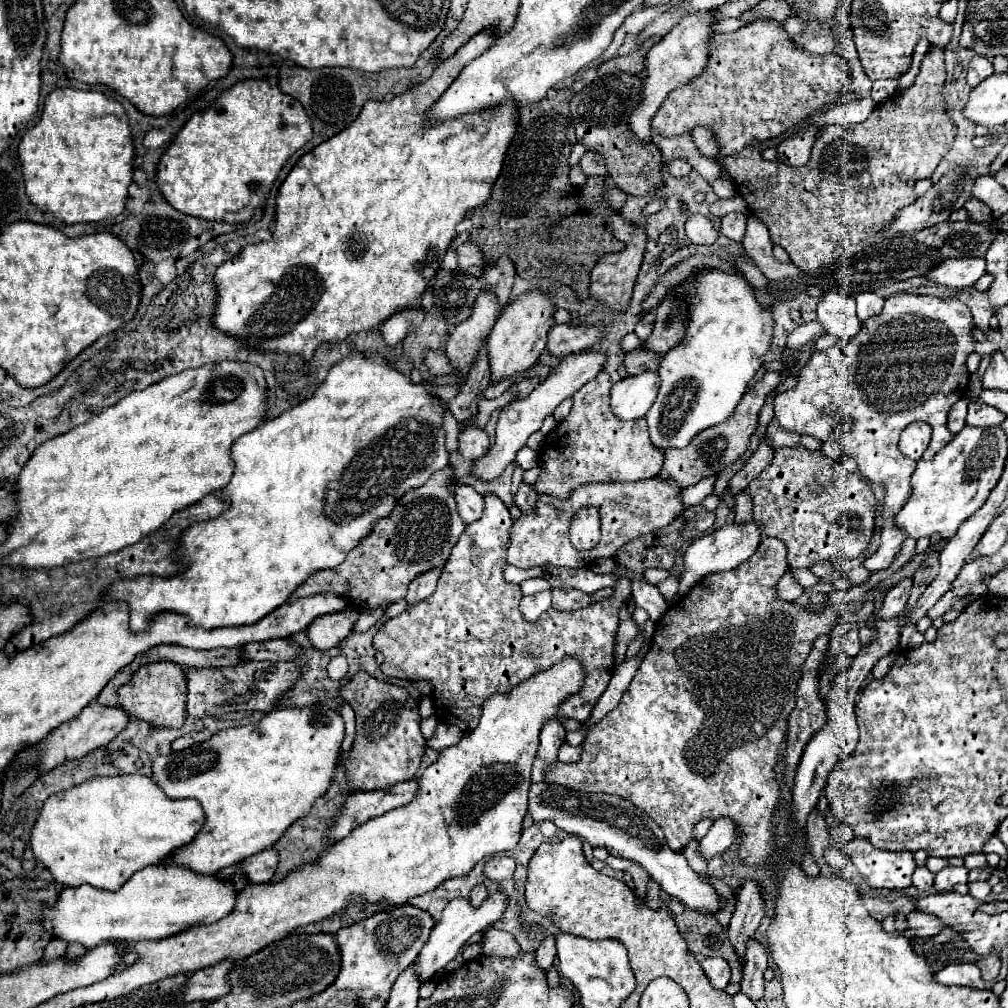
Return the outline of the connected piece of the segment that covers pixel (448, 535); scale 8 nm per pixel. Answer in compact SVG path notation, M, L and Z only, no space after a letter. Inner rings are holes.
M450 463L442 471L436 471L422 487L410 489L396 501L388 517L376 519L372 531L350 549L344 563L334 569L312 573L304 583L300 583L300 589L288 597L288 603L318 593L334 593L344 597L348 607L358 611L376 611L404 599L408 583L414 577L442 567L448 561L452 547L466 529L454 501L456 483L456 469Z

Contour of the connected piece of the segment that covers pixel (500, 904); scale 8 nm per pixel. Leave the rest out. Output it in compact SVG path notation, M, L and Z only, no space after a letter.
M494 891L492 895L488 895L480 907L474 907L470 903L468 897L458 897L452 899L446 909L442 911L442 917L436 921L436 925L430 931L430 937L426 941L426 945L420 951L420 961L416 961L416 971L420 975L422 981L428 981L434 973L440 973L446 969L446 965L456 957L458 949L474 935L474 933L482 933L484 929L488 929L490 925L494 925L498 919L502 919L504 911L510 907L510 895L506 891Z

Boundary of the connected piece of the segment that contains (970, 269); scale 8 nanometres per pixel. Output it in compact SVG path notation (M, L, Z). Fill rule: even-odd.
M962 257L940 263L936 269L932 269L932 273L926 273L926 277L944 287L964 289L974 285L984 273L986 261L982 257Z

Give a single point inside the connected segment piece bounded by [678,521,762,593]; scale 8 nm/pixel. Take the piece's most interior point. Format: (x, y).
(723, 550)

